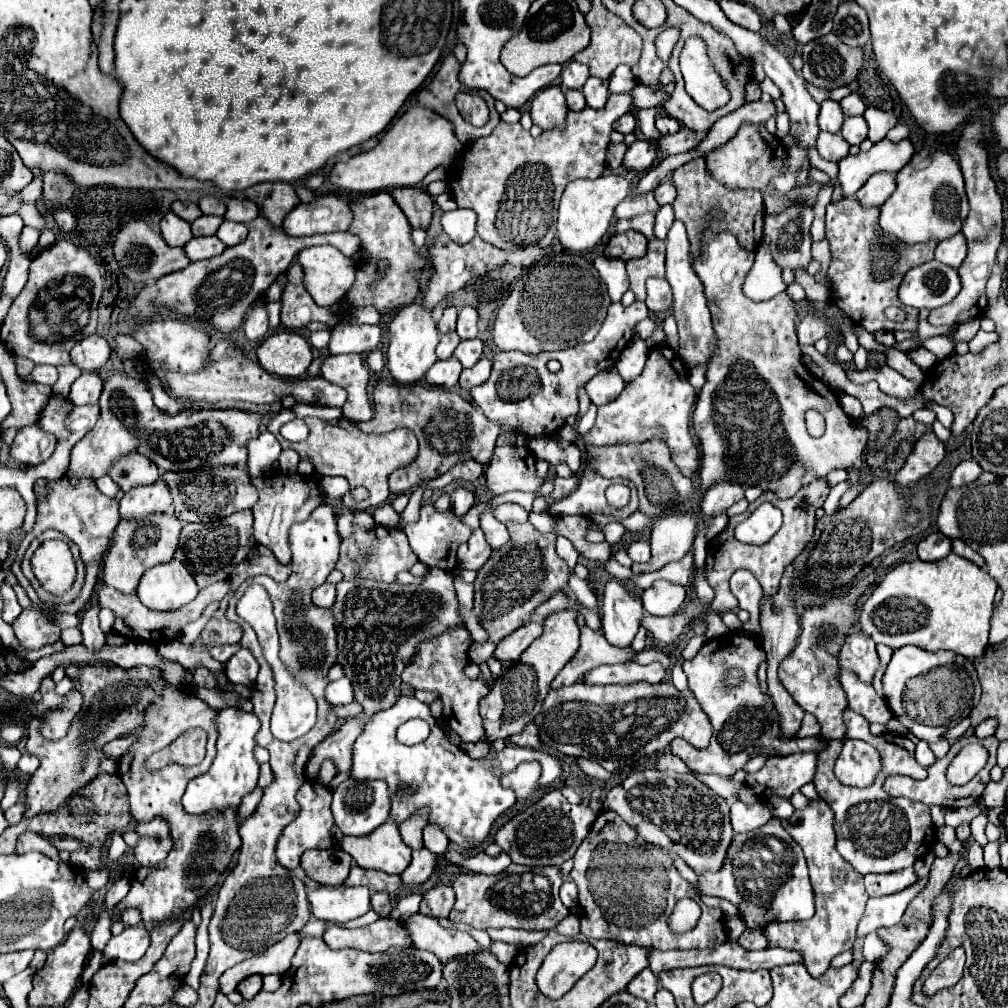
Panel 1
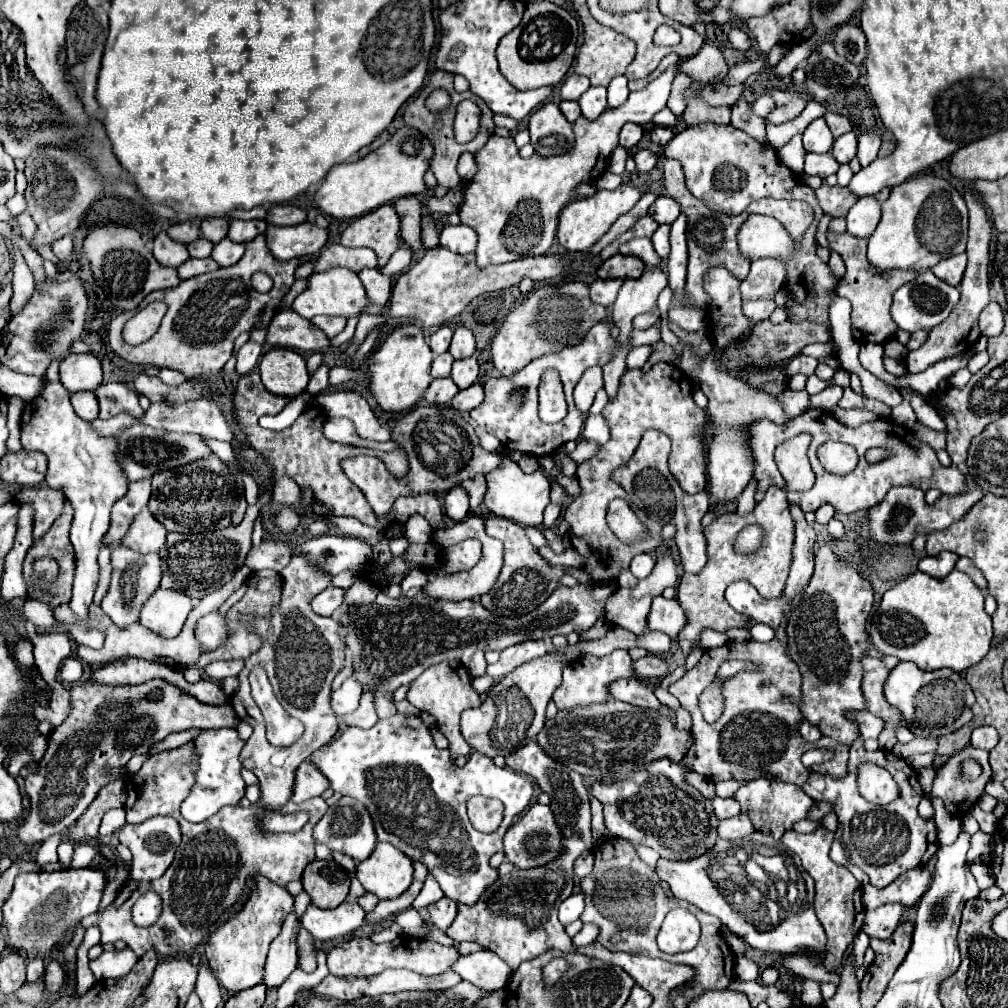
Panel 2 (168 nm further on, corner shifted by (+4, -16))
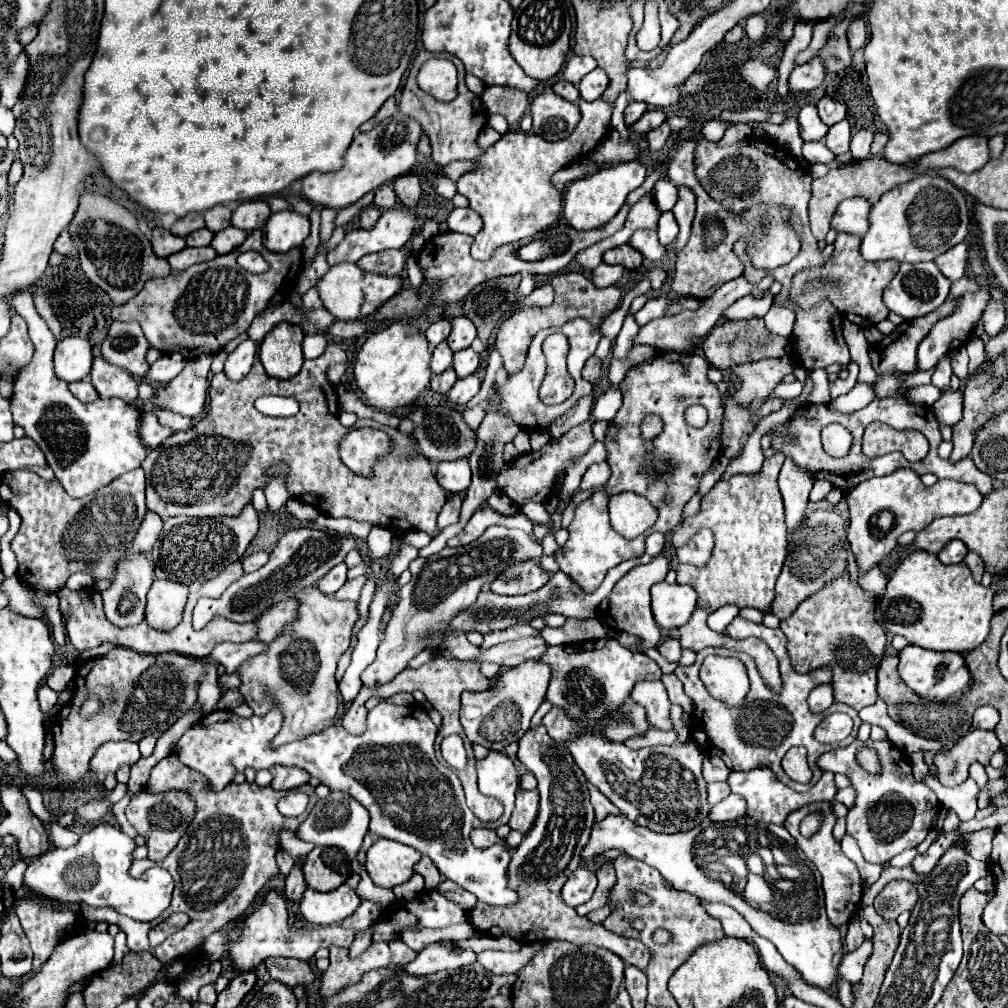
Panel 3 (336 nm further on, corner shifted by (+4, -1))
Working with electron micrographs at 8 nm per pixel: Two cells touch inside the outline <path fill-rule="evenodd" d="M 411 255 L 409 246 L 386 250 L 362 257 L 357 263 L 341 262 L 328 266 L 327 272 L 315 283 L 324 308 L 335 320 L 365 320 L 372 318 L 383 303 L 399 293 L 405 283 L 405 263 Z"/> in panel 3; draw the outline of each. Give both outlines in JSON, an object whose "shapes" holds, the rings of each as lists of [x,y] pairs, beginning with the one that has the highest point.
{"shapes":[[[[409,246],[369,254],[357,261],[358,267],[367,273],[394,277],[404,275],[405,263],[411,255]]],[[[341,262],[328,266],[326,274],[316,281],[315,288],[324,308],[334,316],[335,320],[368,321],[377,310],[380,310],[384,302],[399,293],[404,283],[404,275],[387,277],[367,273],[360,269],[357,263]]]]}

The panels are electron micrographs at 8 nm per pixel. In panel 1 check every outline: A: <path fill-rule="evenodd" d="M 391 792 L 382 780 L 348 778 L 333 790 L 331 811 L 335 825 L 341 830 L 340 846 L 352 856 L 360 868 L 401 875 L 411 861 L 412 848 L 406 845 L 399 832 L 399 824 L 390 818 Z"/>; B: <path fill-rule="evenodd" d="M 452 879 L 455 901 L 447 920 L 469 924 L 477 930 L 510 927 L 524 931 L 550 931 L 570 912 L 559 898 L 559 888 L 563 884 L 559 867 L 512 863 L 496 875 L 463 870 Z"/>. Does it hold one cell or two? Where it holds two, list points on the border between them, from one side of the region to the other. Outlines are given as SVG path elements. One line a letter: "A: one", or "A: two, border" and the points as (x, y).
A: two, border (390, 818), (366, 834), (343, 835)
B: one

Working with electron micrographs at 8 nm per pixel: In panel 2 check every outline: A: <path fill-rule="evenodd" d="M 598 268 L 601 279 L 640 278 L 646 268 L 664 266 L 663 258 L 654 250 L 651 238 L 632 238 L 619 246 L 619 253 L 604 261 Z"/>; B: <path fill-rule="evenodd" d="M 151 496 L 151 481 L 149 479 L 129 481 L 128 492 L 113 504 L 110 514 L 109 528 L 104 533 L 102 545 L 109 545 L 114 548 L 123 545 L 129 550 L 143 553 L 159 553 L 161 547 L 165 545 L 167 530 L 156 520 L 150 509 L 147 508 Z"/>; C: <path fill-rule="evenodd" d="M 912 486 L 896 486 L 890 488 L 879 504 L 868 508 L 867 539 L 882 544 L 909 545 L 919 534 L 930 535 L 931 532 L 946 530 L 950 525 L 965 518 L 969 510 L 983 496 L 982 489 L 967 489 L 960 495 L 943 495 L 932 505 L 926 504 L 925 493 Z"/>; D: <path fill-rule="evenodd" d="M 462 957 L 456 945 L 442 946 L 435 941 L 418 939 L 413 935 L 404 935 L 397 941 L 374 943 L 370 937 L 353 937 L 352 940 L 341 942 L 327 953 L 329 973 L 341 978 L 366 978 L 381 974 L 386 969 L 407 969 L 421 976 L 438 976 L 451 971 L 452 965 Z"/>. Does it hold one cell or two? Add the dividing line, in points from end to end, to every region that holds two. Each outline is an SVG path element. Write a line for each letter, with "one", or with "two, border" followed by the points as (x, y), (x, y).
A: two, border (619, 253), (635, 255), (646, 267)
B: two, border (146, 507), (133, 518), (129, 528), (121, 537), (121, 544)
C: one
D: one

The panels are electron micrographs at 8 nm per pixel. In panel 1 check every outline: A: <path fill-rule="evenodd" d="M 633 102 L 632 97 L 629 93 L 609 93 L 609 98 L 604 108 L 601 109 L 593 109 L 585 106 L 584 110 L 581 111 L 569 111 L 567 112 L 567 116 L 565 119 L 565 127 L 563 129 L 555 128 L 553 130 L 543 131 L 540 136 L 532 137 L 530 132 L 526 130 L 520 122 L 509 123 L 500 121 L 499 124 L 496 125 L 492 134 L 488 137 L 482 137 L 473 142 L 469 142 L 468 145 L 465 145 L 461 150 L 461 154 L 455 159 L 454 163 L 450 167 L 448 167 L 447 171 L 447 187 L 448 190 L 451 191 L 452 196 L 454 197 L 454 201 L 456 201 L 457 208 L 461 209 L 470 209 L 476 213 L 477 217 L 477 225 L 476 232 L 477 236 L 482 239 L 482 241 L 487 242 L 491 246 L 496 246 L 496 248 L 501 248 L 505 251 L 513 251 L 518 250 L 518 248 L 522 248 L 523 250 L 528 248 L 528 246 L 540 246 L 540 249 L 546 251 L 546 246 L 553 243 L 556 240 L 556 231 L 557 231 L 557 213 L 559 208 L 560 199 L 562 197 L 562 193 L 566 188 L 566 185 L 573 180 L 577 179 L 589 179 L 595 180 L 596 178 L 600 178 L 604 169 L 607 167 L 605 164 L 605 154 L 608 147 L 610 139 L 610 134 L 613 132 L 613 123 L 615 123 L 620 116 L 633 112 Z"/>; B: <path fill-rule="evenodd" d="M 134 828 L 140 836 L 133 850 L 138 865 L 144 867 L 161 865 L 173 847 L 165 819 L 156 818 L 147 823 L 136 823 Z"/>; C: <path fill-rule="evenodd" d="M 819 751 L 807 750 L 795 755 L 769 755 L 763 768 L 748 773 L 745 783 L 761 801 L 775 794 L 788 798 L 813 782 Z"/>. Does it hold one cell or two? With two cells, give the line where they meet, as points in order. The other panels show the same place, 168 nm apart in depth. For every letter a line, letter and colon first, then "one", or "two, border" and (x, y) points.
A: one
B: one
C: one

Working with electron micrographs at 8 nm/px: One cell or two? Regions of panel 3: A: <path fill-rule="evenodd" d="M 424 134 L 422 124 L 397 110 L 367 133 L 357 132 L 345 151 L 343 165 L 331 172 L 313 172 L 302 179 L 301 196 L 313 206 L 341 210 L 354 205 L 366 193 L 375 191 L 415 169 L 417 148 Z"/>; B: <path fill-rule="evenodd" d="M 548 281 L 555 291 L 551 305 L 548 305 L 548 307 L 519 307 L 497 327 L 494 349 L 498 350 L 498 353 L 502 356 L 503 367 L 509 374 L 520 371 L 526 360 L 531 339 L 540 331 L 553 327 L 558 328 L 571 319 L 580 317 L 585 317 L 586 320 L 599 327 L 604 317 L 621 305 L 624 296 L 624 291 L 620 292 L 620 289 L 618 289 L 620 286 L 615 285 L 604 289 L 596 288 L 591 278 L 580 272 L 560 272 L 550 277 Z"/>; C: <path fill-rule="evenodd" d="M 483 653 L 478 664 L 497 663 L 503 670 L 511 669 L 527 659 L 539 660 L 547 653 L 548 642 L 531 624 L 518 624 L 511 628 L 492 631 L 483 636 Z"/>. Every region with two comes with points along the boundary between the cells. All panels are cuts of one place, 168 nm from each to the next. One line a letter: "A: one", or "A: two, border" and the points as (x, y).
A: one
B: one
C: two, border (538, 634), (523, 636), (484, 647)

